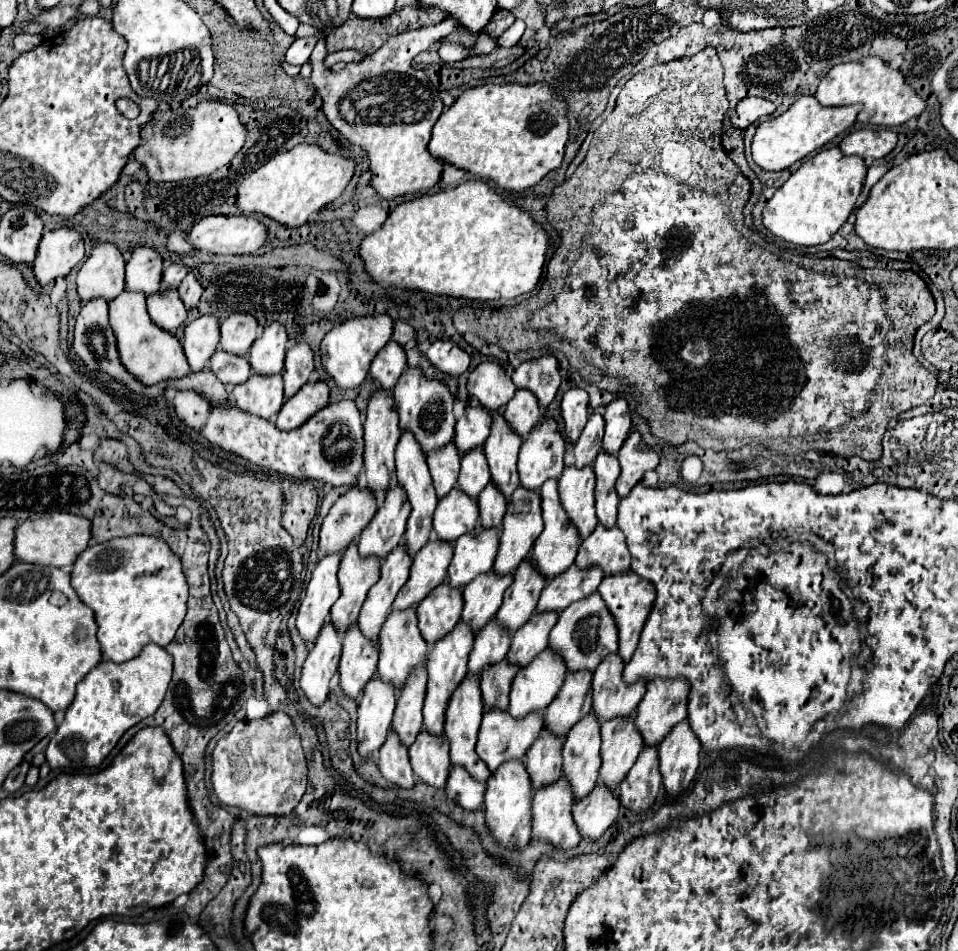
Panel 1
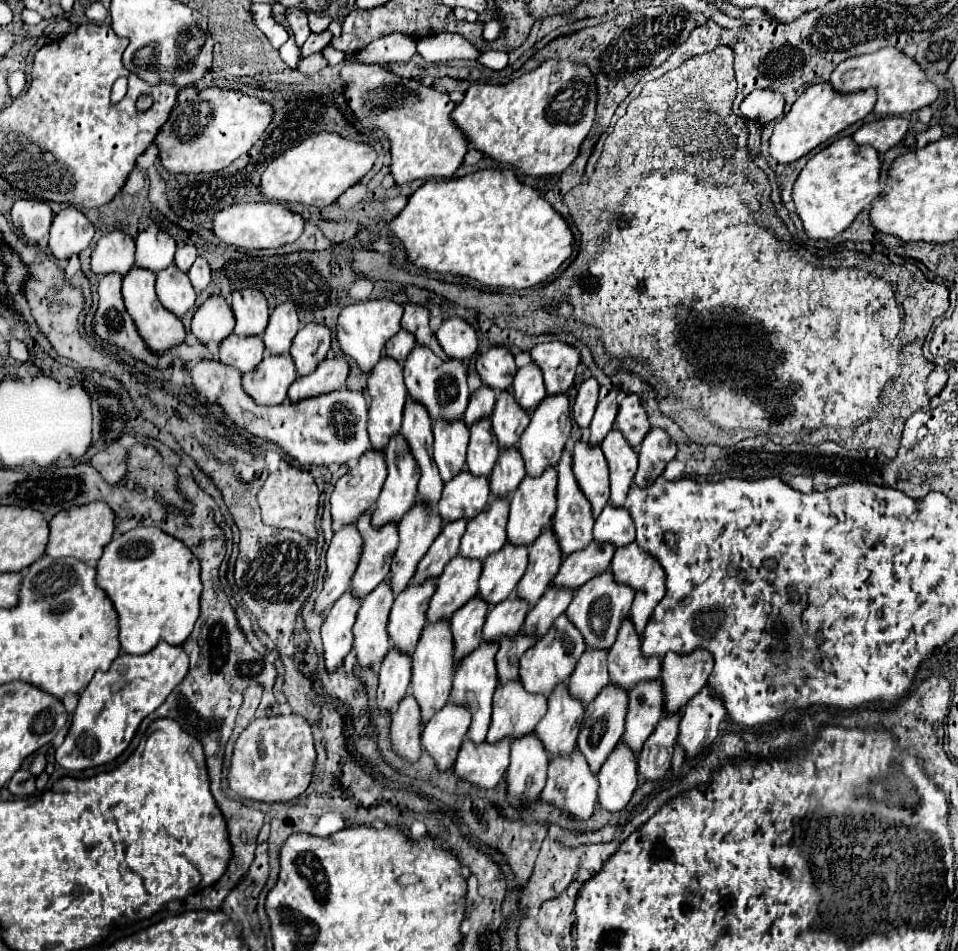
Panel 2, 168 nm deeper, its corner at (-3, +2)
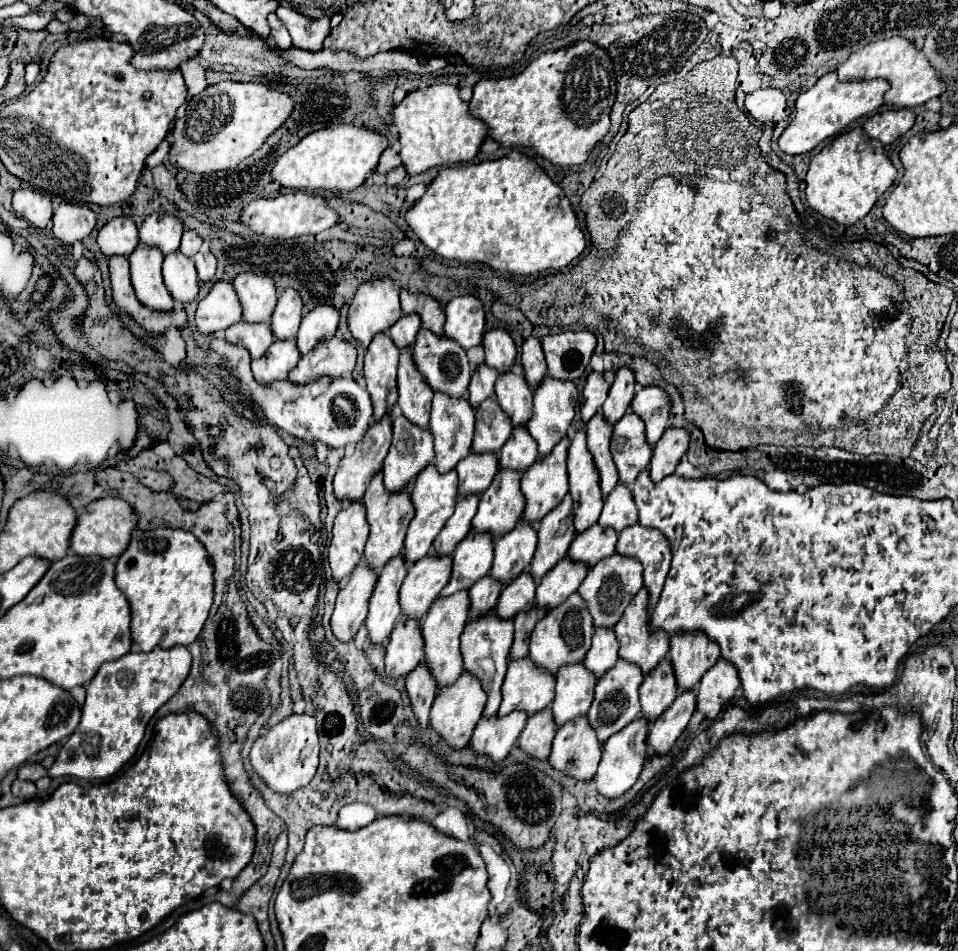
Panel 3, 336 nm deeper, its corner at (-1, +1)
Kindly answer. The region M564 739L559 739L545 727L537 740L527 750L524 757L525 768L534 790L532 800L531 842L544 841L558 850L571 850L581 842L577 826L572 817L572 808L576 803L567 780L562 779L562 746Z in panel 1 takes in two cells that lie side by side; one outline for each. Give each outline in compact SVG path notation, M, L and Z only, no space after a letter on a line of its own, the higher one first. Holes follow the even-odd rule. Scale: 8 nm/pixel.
M545 727L539 733L537 740L527 750L524 757L525 768L529 775L529 781L534 791L544 788L548 784L553 784L557 780L562 779L562 746L564 739L559 739L556 735L549 732Z
M559 779L553 784L534 791L532 800L531 842L544 841L557 847L558 850L571 850L581 842L577 826L572 817L572 808L576 803L570 785L565 779Z

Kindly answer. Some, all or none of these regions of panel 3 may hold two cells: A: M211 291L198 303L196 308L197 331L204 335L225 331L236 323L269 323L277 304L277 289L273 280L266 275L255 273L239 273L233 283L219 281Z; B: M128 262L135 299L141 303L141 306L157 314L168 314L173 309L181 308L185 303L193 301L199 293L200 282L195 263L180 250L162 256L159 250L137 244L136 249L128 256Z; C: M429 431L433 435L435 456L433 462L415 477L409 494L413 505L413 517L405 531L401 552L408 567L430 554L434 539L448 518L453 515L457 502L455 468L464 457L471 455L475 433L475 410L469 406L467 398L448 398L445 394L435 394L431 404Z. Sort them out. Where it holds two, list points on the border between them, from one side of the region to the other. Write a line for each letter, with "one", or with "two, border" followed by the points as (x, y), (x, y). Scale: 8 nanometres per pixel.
A: two, border (231, 283), (240, 306), (241, 319)
B: two, border (164, 256), (160, 272), (163, 285), (171, 297), (175, 308)
C: two, border (432, 462), (441, 473), (454, 470)

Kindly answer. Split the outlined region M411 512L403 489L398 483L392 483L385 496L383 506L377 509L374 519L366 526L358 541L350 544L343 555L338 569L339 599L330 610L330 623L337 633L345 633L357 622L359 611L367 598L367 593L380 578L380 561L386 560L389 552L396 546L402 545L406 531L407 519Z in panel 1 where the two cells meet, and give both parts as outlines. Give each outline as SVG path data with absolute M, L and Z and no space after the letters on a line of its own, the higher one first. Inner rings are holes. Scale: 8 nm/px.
M392 483L383 506L377 509L374 519L358 539L359 556L386 560L393 548L402 545L410 512L411 505L408 504L403 489L398 483Z
M358 541L350 544L338 569L339 599L330 610L330 623L337 633L345 633L357 622L359 611L367 593L380 578L379 558L362 558L358 553Z

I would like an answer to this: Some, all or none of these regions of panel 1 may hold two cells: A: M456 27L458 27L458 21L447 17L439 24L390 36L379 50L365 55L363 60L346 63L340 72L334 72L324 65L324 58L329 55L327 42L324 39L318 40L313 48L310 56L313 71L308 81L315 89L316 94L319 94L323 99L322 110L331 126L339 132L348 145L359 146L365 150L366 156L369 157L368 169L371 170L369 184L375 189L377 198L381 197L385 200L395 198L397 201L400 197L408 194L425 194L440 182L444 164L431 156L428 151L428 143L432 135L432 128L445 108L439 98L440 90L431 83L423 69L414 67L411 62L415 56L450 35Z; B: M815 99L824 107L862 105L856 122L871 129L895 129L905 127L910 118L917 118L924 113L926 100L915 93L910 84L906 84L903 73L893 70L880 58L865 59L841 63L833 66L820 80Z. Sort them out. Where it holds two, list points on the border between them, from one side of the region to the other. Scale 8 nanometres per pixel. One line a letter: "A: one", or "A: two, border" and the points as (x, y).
A: one
B: one

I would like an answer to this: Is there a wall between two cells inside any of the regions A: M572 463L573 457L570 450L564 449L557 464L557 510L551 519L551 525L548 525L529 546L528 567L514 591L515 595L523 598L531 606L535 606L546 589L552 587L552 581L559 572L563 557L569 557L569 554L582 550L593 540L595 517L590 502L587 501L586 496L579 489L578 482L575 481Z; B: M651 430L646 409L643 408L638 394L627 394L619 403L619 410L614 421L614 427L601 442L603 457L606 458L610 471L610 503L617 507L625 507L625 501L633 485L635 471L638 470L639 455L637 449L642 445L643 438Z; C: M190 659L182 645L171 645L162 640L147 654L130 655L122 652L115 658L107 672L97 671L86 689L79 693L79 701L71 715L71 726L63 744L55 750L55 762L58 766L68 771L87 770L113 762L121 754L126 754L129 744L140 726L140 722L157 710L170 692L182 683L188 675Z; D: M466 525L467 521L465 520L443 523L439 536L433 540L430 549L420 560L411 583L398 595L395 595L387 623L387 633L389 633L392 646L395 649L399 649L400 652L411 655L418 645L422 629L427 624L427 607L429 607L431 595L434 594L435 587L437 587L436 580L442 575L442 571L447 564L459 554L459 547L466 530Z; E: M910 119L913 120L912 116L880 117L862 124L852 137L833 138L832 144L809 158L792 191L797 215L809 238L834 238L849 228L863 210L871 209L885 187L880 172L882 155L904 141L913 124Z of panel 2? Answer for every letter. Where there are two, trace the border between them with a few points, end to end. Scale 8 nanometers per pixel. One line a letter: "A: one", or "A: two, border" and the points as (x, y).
A: two, border (551, 525), (551, 531), (563, 556)
B: two, border (614, 427), (621, 433), (628, 444), (636, 449)
C: one
D: two, border (435, 580), (424, 580), (419, 584), (411, 583)
E: two, border (850, 137), (858, 144), (871, 145), (881, 156)

